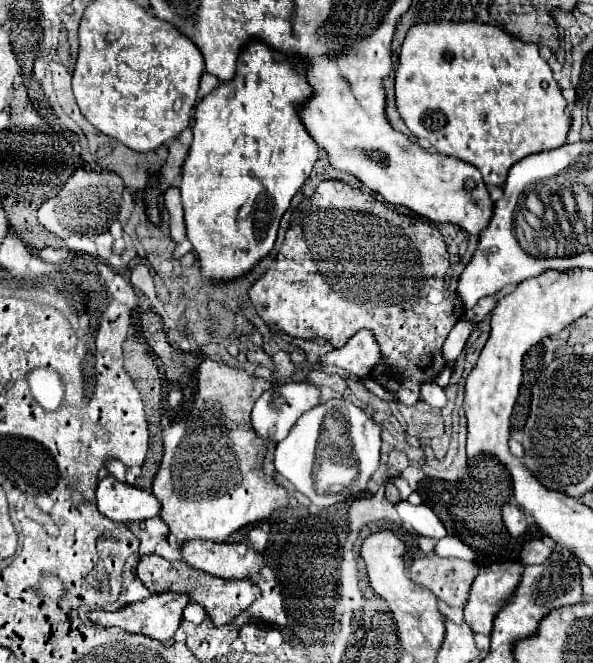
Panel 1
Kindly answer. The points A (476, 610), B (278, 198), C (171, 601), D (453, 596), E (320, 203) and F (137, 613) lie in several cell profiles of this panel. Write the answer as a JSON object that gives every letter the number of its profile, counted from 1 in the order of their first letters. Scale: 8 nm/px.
{"A":1,"B":2,"C":3,"D":4,"E":5,"F":3}

